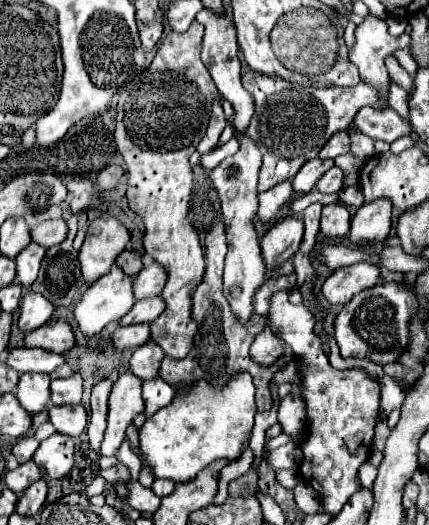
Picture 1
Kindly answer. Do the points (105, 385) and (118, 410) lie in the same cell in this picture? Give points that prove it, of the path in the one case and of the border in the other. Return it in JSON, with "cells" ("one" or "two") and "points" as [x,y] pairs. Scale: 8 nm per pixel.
{"cells":"two","points":[[99,456],[101,444],[104,440],[104,433],[107,425],[109,396],[111,395],[115,380]]}

